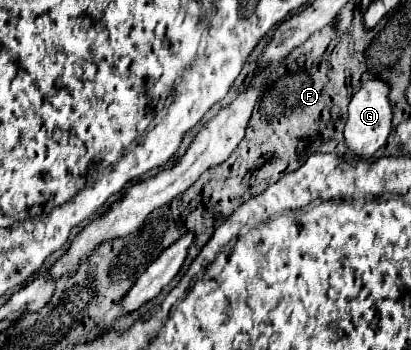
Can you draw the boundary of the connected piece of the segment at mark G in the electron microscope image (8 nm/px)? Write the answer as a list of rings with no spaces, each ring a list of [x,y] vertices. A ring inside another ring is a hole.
[[[383,80],[365,82],[349,102],[349,118],[345,124],[347,146],[361,156],[373,156],[387,140],[391,128],[391,106],[389,106],[389,84]]]

